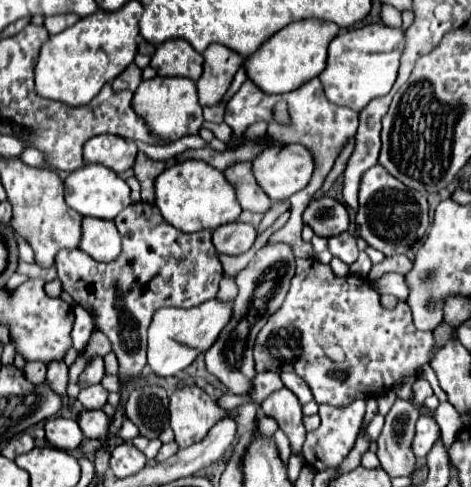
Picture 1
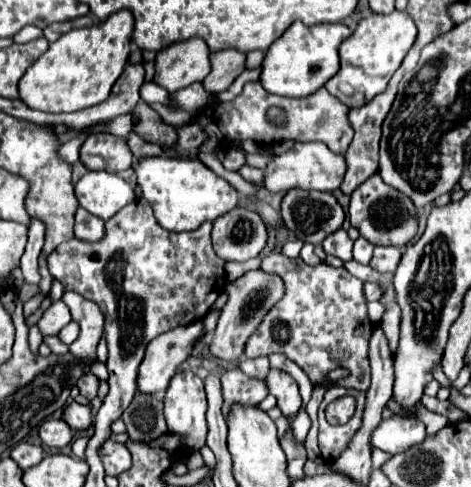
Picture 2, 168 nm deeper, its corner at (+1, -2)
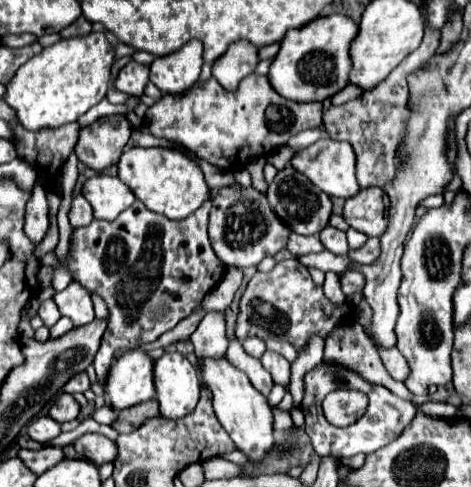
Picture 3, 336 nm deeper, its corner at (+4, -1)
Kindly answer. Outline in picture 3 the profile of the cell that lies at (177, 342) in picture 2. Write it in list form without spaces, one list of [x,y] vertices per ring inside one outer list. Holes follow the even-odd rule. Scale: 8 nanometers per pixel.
[[[143,350],[127,352],[113,364],[105,384],[105,396],[117,412],[119,408],[129,408],[155,396],[153,366],[155,360]]]

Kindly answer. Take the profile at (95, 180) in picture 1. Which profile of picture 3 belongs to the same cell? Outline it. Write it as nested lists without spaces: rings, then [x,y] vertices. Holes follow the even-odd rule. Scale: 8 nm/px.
[[[97,174],[89,178],[83,184],[81,194],[91,204],[95,218],[101,220],[115,220],[135,200],[135,194],[129,190],[129,186],[121,184],[117,176],[107,174]]]

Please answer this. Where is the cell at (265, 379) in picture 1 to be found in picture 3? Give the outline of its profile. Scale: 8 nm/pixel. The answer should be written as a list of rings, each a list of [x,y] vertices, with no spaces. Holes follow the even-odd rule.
[[[249,338],[249,340],[243,340],[243,348],[245,348],[245,352],[249,356],[259,360],[263,356],[263,352],[265,352],[265,342],[261,338]]]

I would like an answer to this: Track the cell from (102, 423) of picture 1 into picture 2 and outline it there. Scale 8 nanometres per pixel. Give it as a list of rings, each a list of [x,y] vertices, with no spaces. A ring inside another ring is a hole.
[[[72,401],[70,405],[64,407],[64,413],[62,413],[62,419],[76,431],[84,431],[92,425],[92,413],[90,413],[90,407],[86,405],[80,405],[76,401]]]

